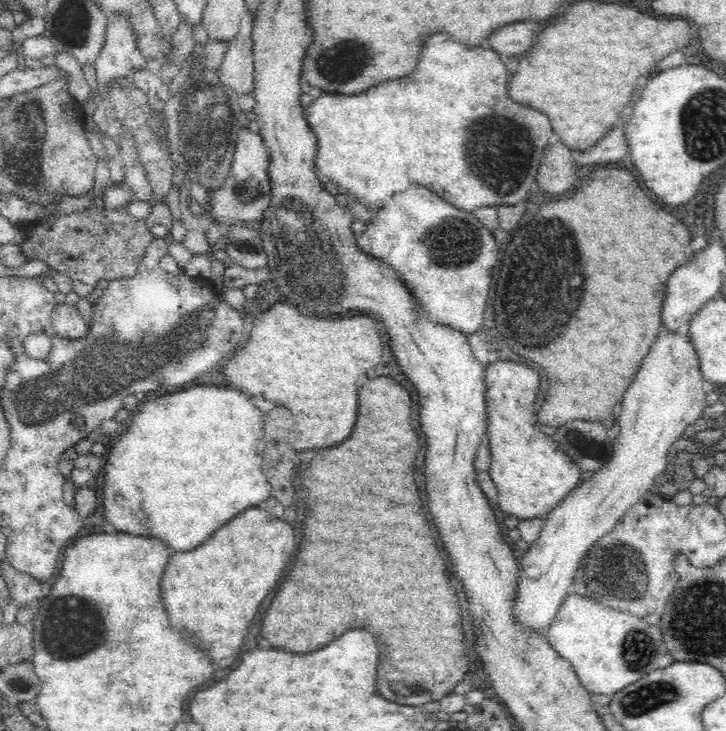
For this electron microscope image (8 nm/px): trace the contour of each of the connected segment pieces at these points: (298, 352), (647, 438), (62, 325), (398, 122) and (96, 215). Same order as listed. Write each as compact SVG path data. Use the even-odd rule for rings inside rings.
M276 302L260 318L254 320L250 338L244 348L232 354L232 358L222 364L228 382L248 394L262 394L266 400L282 404L296 416L298 450L310 448L330 448L344 442L356 424L358 408L358 378L362 372L374 368L382 358L382 340L376 328L374 318L370 316L352 316L342 320L320 320L302 316L296 308Z
M678 330L678 331L668 331L666 334L662 334L662 336L658 336L658 340L652 344L652 348L650 348L650 352L648 352L648 356L642 360L642 366L640 366L640 370L638 370L638 374L634 376L634 380L632 380L632 386L624 392L624 400L622 400L622 408L621 415L618 418L619 425L621 426L621 430L619 435L615 438L612 444L611 456L608 462L604 463L602 468L598 468L598 470L594 471L594 474L586 480L581 481L581 483L560 502L560 504L556 505L556 508L552 508L552 512L543 519L544 528L542 528L542 532L540 532L540 536L530 544L528 551L524 554L522 560L518 562L518 588L517 588L517 598L515 601L515 606L513 607L512 613L513 616L517 619L519 624L522 624L525 628L532 628L535 632L542 634L546 637L562 602L569 596L568 590L571 588L571 584L573 583L576 571L578 570L580 561L584 558L584 555L589 552L590 547L603 536L606 536L608 532L610 532L616 522L620 520L620 517L624 514L625 511L628 510L633 504L636 504L637 501L640 500L648 492L648 489L652 484L655 483L654 478L658 476L658 474L662 474L669 468L669 464L666 461L666 456L668 456L668 452L671 450L672 444L684 434L684 431L688 426L690 426L695 420L698 420L701 416L702 409L707 406L705 402L706 392L704 391L704 378L702 373L700 372L700 363L698 360L698 355L696 354L696 349L694 349L694 345L692 345L692 341L687 334L686 330Z
M67 303L55 305L51 314L51 323L55 332L66 339L84 338L89 330L76 305Z
M434 34L426 40L424 50L420 54L418 60L418 68L408 76L408 84L402 80L384 80L378 86L360 92L356 95L332 94L324 92L318 98L312 101L305 108L305 120L312 131L316 134L316 158L315 164L319 175L323 180L334 182L340 192L348 192L352 194L358 202L362 202L368 210L376 212L384 206L390 204L394 200L394 196L404 194L412 184L424 186L430 192L434 190L438 196L442 196L444 200L448 200L450 204L454 204L456 208L462 208L466 212L480 208L480 206L502 206L502 204L516 204L520 200L524 200L530 192L532 184L536 184L536 176L542 158L542 152L548 144L548 138L552 134L552 126L548 122L548 116L542 112L536 112L528 106L522 106L514 100L508 98L508 78L506 78L506 66L504 62L498 58L498 54L494 50L484 50L484 48L466 48L454 40L450 40L448 34Z
M78 209L68 215L56 215L53 220L18 224L25 237L17 244L28 261L46 263L52 272L62 272L73 280L73 291L80 297L92 298L98 292L98 280L134 276L153 236L144 220L134 218L126 210Z

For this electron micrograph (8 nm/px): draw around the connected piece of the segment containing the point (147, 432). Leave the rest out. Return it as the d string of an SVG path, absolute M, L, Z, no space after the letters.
M192 386L188 390L181 390L180 392L174 392L174 394L166 393L164 396L156 398L156 400L143 401L132 413L132 422L130 422L128 430L120 436L120 440L110 450L106 466L102 466L104 470L102 476L104 476L105 480L103 487L104 520L110 522L120 532L160 538L171 549L171 554L174 554L174 550L188 552L188 550L200 546L222 524L226 524L228 518L234 518L242 510L256 507L256 504L260 504L260 502L264 502L266 498L270 497L271 485L267 480L267 476L262 474L262 452L265 452L262 412L248 400L246 394L242 394L238 390L218 388L218 386Z

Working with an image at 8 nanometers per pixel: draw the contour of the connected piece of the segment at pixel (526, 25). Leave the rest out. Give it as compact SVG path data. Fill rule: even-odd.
M516 22L498 28L488 40L498 54L514 56L526 52L532 46L532 36L534 32L530 28L530 22Z

